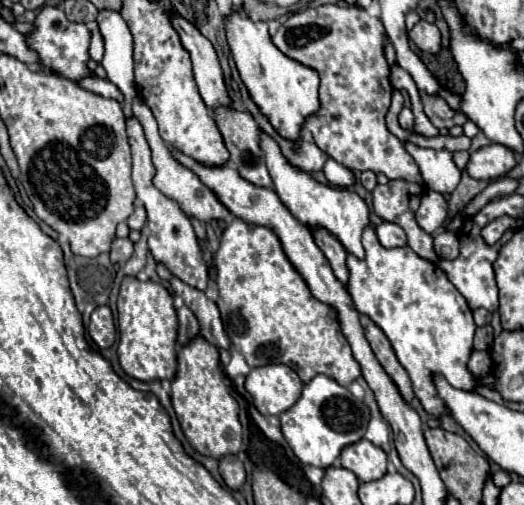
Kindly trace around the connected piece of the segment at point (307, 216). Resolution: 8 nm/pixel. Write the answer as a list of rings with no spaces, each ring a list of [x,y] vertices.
[[[260,134],[260,144],[262,150],[266,154],[266,166],[270,172],[270,178],[274,182],[274,190],[280,196],[282,204],[304,224],[308,226],[324,226],[328,228],[340,242],[342,246],[352,252],[358,258],[364,258],[364,248],[362,248],[362,230],[366,224],[370,224],[368,220],[368,206],[366,202],[352,190],[340,190],[340,188],[332,188],[332,186],[324,186],[318,184],[310,174],[302,172],[300,168],[292,166],[280,152],[278,144],[266,136]]]

